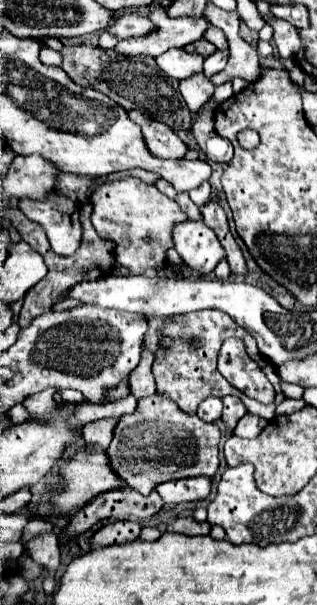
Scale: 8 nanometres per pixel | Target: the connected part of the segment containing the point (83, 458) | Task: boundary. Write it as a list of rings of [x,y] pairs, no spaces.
[[[80,450],[76,452],[60,470],[60,474],[64,476],[62,482],[62,490],[52,494],[48,502],[38,502],[34,504],[34,512],[40,516],[46,514],[54,514],[54,516],[64,516],[64,514],[74,514],[76,510],[80,510],[88,500],[92,500],[92,496],[98,496],[100,492],[108,492],[112,488],[120,488],[122,480],[112,472],[112,468],[108,468],[108,460],[104,452],[96,452],[90,454],[88,450]]]

